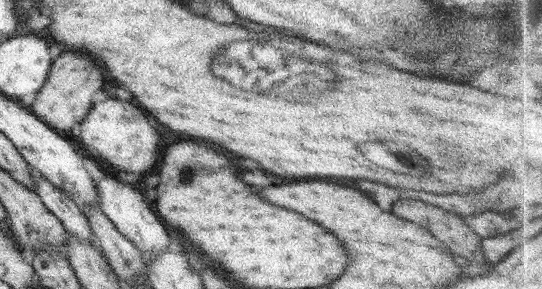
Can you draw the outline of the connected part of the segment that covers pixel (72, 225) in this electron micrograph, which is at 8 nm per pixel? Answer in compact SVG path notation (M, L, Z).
M30 167L30 172L32 172L30 176L34 180L34 191L46 208L62 221L66 232L76 235L78 239L95 241L95 237L91 234L88 218L78 208L74 199L68 197L62 189L54 187L54 183L48 181L44 175L38 172L38 169Z

